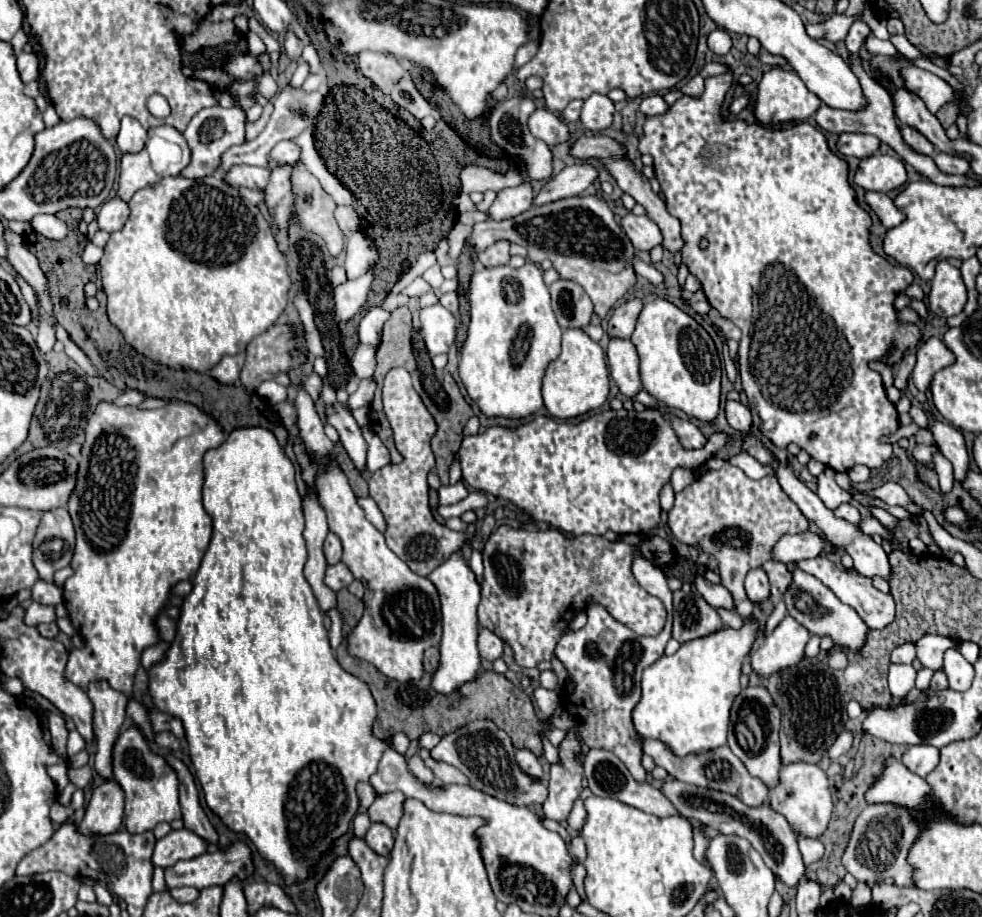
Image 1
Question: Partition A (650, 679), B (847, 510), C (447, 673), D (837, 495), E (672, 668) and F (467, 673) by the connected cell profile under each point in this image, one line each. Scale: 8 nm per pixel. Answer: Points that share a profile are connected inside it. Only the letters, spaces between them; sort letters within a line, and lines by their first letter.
A E
B
C F
D

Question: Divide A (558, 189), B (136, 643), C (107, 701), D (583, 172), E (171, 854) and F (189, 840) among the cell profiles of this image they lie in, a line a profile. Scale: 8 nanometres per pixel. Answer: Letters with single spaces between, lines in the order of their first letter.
A D
B
C
E F

